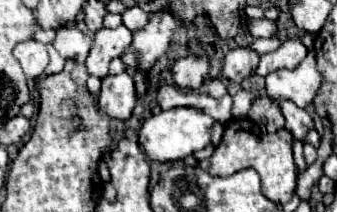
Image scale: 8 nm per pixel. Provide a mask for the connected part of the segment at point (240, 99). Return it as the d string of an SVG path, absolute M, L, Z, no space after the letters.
M238 91L236 95L234 95L234 105L232 105L232 117L234 119L242 119L242 117L246 117L246 113L248 113L248 109L250 109L250 103L252 103L252 95L248 93L248 91Z

